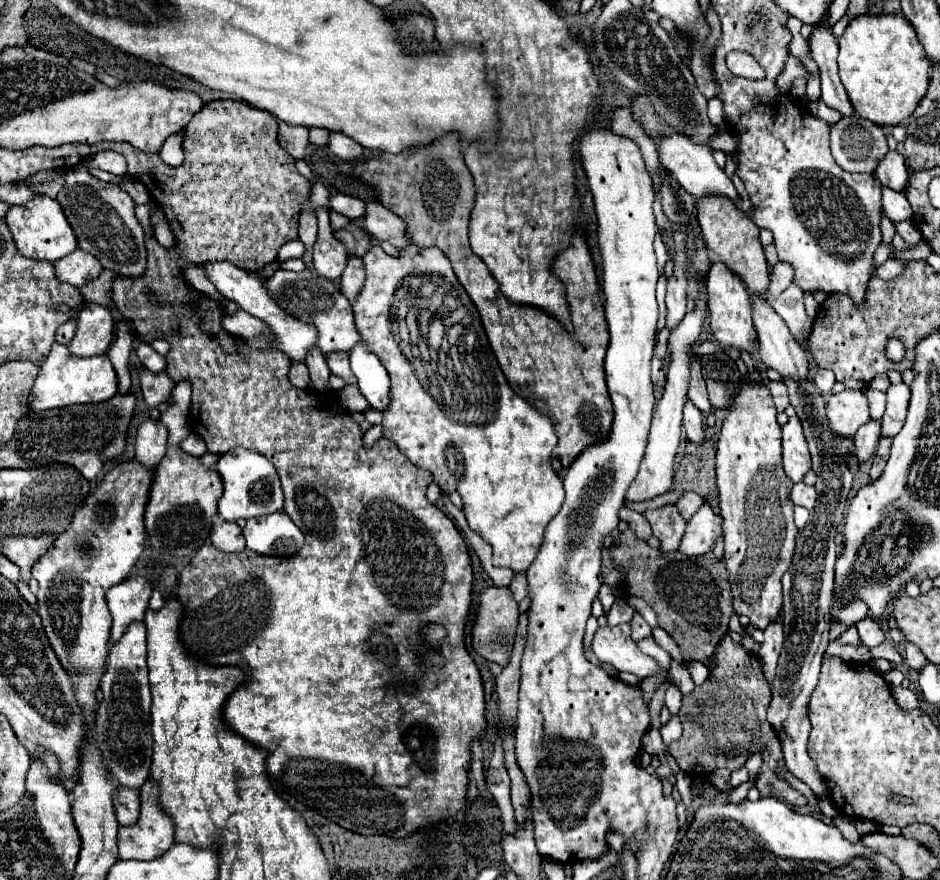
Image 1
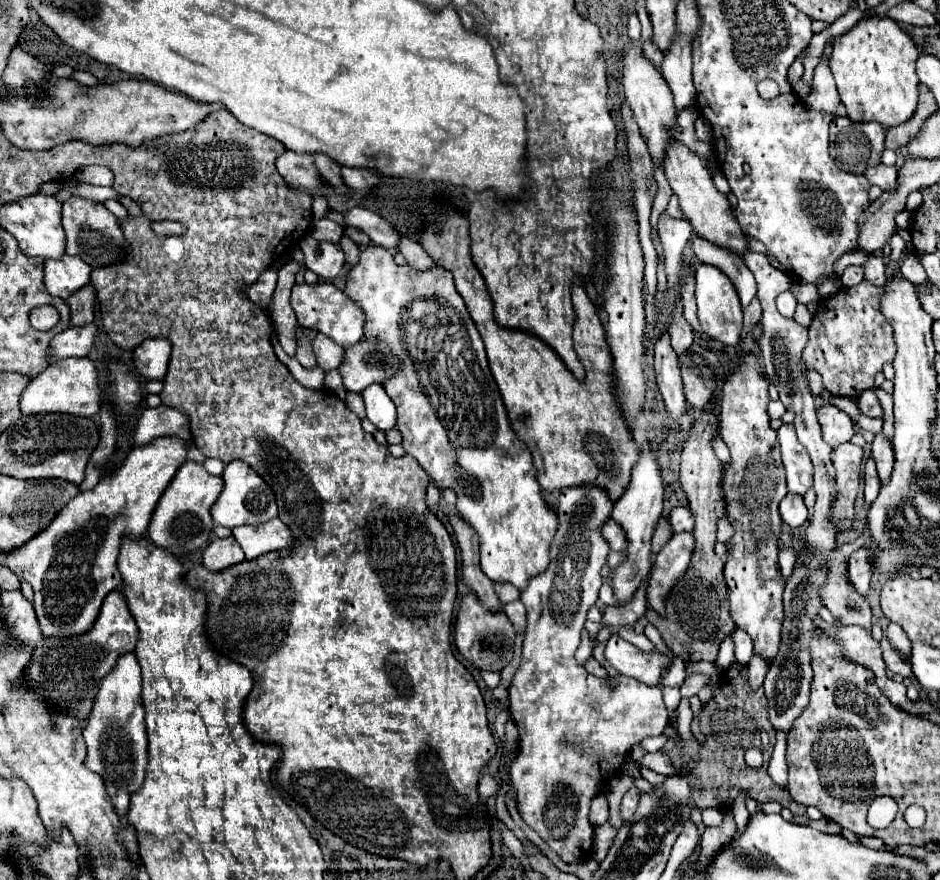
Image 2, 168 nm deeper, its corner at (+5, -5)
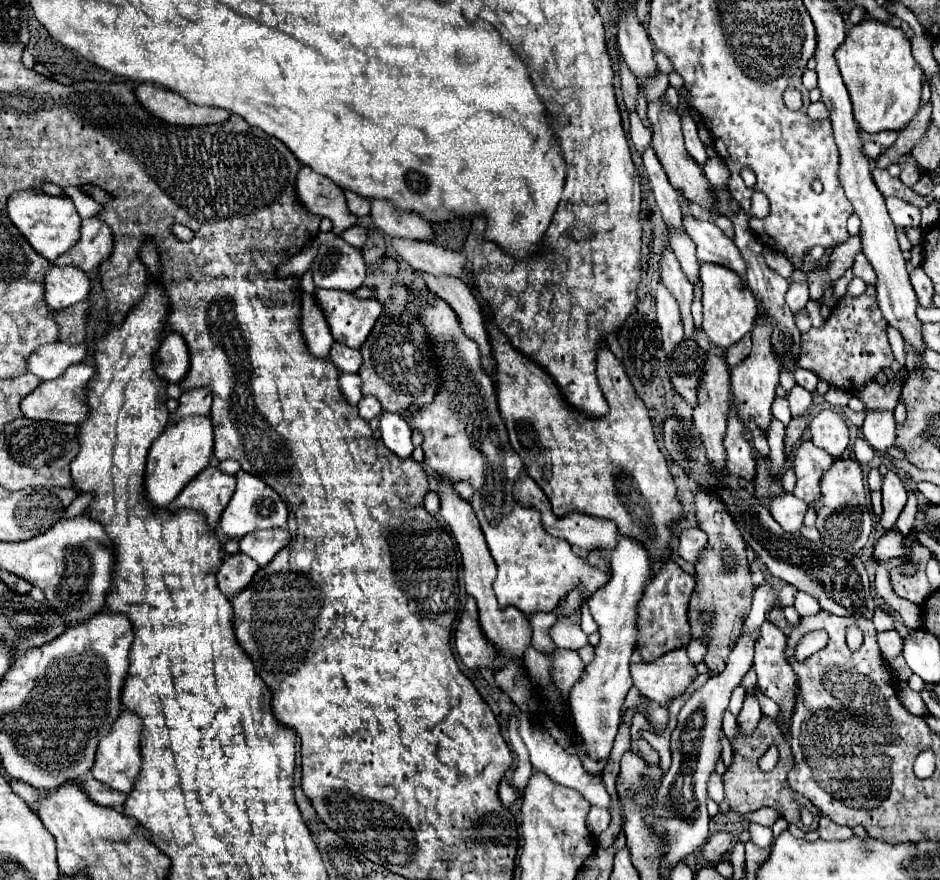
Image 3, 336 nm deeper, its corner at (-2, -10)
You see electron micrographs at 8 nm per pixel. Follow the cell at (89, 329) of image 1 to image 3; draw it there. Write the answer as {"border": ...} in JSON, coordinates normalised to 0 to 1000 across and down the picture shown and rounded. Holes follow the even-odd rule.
{"border":[[[55,389],[38,395],[30,405],[28,416],[30,423],[40,427],[43,432],[57,432],[64,425],[68,425],[68,420],[74,414],[87,411],[89,405],[91,405],[89,393],[72,393],[68,389]]]}

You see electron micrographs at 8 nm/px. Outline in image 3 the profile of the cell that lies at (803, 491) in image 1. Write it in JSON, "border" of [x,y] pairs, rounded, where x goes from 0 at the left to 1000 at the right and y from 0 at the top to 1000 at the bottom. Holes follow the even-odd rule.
{"border":[[[834,561],[834,564],[828,564],[828,566],[821,568],[819,584],[836,605],[847,607],[851,602],[851,598],[853,598],[857,577],[860,575],[851,566]]]}

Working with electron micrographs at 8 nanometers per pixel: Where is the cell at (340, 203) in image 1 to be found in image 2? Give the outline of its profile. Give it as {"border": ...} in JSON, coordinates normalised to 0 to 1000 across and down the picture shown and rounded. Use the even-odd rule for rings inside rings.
{"border":[[[376,235],[367,240],[367,256],[384,260],[399,278],[405,278],[410,283],[420,283],[424,276],[424,265],[416,258],[414,251],[407,247],[386,238],[386,235]]]}

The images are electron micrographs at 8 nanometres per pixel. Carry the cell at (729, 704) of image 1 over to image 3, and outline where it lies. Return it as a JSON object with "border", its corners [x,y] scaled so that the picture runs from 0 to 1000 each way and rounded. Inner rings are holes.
{"border":[[[811,814],[809,823],[806,823],[806,827],[804,827],[804,832],[802,832],[800,836],[791,839],[791,836],[785,834],[785,839],[783,839],[783,855],[781,855],[781,866],[779,866],[777,875],[772,875],[772,880],[768,882],[768,886],[770,886],[770,902],[772,902],[774,911],[777,911],[777,918],[779,918],[781,923],[785,923],[785,925],[796,925],[796,923],[804,923],[804,920],[809,920],[809,918],[813,918],[813,916],[819,916],[819,918],[832,923],[834,930],[836,930],[840,936],[849,939],[851,943],[855,943],[855,945],[868,943],[868,941],[870,941],[870,930],[872,930],[872,927],[870,927],[870,918],[868,918],[860,907],[855,907],[853,902],[845,900],[845,898],[838,893],[838,889],[836,889],[836,880],[843,875],[843,870],[845,870],[845,859],[843,859],[840,845],[838,845],[836,839],[832,836],[832,832],[828,830],[826,820],[823,820],[821,816],[817,816],[817,814]],[[819,848],[826,848],[826,850],[828,850],[828,868],[826,868],[826,873],[823,873],[821,877],[811,877],[811,875],[806,873],[806,864],[809,864],[809,859],[811,859]],[[853,916],[860,918],[860,920],[864,923],[864,927],[866,927],[866,934],[864,934],[862,939],[855,939],[853,932],[851,932],[851,918],[853,918]]]}

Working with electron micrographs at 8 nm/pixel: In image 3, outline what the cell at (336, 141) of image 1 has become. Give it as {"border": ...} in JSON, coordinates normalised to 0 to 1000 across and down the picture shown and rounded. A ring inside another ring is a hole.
{"border":[[[396,227],[396,243],[398,257],[415,270],[434,270],[445,275],[460,275],[462,264],[460,257],[449,250],[447,245],[438,245],[432,241],[421,241],[417,232],[409,227]]]}

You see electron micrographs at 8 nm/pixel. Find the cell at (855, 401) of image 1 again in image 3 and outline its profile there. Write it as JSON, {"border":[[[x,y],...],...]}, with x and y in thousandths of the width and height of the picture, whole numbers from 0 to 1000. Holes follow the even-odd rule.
{"border":[[[879,464],[879,466],[872,466],[864,475],[862,500],[868,507],[877,509],[887,520],[894,520],[894,516],[900,511],[900,507],[904,502],[904,491],[902,491],[898,475],[891,468]]]}

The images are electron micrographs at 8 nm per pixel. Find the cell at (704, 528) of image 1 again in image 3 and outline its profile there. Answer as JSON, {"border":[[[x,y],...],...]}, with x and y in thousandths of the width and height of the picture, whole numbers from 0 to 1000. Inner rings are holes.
{"border":[[[706,639],[702,650],[691,657],[691,661],[685,668],[685,677],[681,682],[681,693],[679,693],[679,730],[677,736],[683,745],[685,752],[696,752],[700,750],[706,741],[715,741],[719,736],[730,736],[736,720],[734,720],[734,709],[732,709],[732,684],[738,673],[740,659],[730,652],[721,641],[717,639]]]}

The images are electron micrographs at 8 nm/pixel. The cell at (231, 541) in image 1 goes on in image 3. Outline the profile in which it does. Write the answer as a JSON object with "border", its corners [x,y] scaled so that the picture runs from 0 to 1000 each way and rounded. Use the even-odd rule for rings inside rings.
{"border":[[[249,630],[249,632],[240,632],[234,648],[232,648],[232,668],[236,670],[236,675],[240,680],[249,680],[253,673],[257,673],[268,655],[272,652],[277,643],[272,641],[272,636],[268,636],[266,632]]]}

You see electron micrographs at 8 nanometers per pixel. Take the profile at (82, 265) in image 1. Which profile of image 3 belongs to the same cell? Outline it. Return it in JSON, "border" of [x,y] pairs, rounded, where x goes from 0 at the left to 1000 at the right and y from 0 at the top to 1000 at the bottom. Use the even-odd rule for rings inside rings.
{"border":[[[55,302],[47,318],[47,341],[53,352],[66,352],[81,343],[91,341],[96,332],[96,318],[89,309],[77,302]]]}

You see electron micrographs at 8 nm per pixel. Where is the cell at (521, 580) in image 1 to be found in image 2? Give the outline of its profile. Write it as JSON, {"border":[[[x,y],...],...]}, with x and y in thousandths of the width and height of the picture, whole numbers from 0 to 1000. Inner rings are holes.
{"border":[[[544,683],[535,690],[537,699],[548,708],[548,715],[554,719],[559,715],[559,690],[554,683]]]}

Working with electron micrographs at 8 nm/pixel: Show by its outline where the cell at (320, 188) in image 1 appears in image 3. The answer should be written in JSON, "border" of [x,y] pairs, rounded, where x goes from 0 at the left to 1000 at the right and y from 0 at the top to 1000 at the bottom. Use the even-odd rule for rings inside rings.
{"border":[[[374,257],[374,259],[370,259],[370,261],[364,266],[364,270],[366,270],[370,277],[374,277],[374,280],[385,282],[387,275],[389,275],[389,266],[391,266],[391,261],[389,261],[387,257]]]}

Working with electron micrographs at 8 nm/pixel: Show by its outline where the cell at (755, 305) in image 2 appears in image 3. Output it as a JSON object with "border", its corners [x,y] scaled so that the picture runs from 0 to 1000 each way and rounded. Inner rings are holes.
{"border":[[[796,380],[796,382],[791,382],[787,389],[779,391],[779,393],[772,398],[772,411],[774,411],[777,418],[785,416],[785,414],[796,405],[798,391],[800,391],[800,389],[798,389],[798,380]]]}

